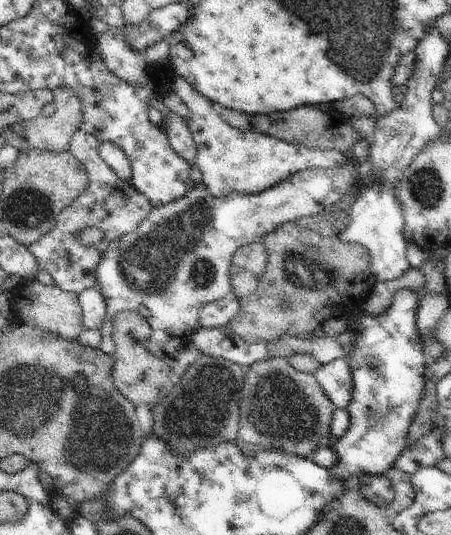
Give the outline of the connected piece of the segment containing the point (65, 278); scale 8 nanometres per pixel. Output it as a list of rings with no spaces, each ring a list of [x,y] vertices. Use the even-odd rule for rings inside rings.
[[[80,128],[73,133],[69,152],[85,165],[90,179],[88,187],[60,212],[55,226],[45,236],[27,247],[37,265],[55,279],[56,286],[78,295],[85,289],[97,287],[96,268],[108,244],[134,231],[154,209],[150,200],[132,185],[131,180],[121,180],[100,157],[100,144],[101,141]],[[90,227],[102,230],[104,237],[96,243],[79,242],[79,232]]]

